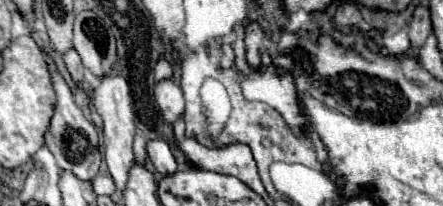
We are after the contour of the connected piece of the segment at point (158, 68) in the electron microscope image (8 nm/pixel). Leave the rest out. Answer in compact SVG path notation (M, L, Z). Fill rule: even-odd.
M160 57L154 67L155 83L166 78L171 78L172 75L173 70L171 64L164 57Z

